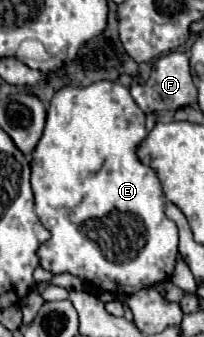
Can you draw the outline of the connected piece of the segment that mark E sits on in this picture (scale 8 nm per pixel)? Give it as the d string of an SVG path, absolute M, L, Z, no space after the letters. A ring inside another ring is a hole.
M101 80L101 82L93 82L91 86L85 86L85 88L65 86L55 92L55 96L51 98L49 110L47 110L47 124L45 124L43 136L31 154L31 188L35 194L35 210L37 210L41 224L51 232L51 238L47 242L43 242L43 246L39 246L39 250L37 250L39 264L47 272L51 272L53 276L65 274L65 272L73 274L85 282L95 284L97 288L101 288L105 292L111 292L113 296L127 296L127 294L133 294L135 290L149 288L149 286L155 286L155 284L171 278L171 274L175 270L175 256L177 256L177 226L175 226L175 222L171 222L165 216L167 200L165 200L165 194L163 194L163 188L161 188L161 182L159 182L155 170L151 166L141 164L141 160L137 158L137 148L145 136L147 136L147 130L145 130L143 110L131 98L129 88L125 88L117 82Z

